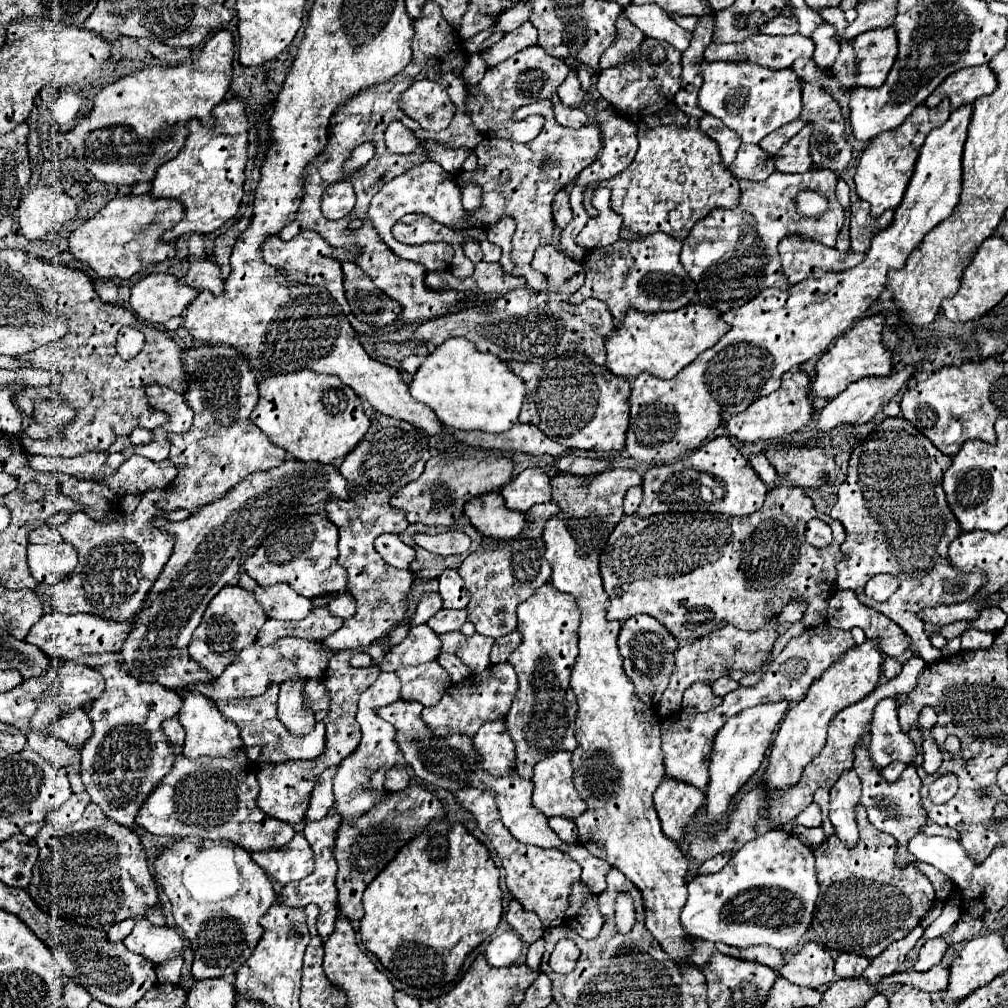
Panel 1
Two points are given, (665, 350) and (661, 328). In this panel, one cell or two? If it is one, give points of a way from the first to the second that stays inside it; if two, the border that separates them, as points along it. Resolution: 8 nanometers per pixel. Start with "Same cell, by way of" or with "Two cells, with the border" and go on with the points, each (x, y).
Same cell, by way of (664, 339)

